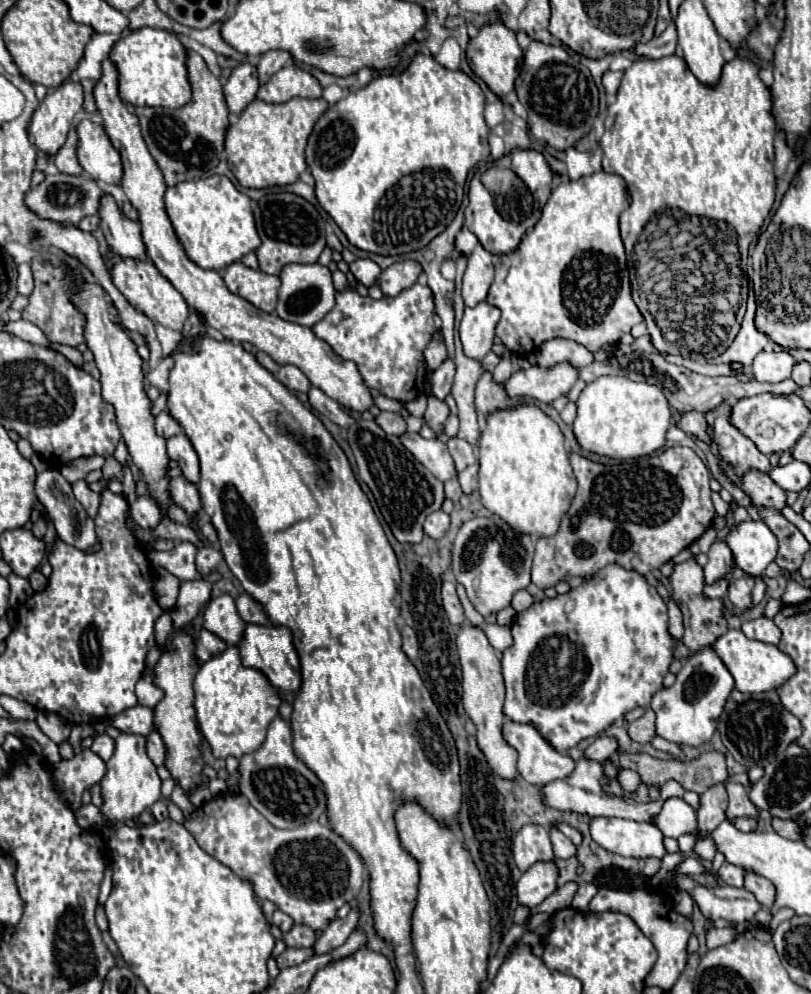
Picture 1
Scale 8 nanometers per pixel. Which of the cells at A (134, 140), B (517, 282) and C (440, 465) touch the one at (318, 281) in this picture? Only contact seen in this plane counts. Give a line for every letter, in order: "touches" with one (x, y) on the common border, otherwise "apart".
A: touches (291, 321)
B: apart
C: apart

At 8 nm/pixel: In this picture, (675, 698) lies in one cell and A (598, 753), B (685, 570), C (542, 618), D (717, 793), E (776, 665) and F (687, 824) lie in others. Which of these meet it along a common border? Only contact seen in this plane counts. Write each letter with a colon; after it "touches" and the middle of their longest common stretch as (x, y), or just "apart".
A: apart
B: touches (701, 648)
C: touches (653, 695)
D: apart
E: touches (724, 665)
F: apart

